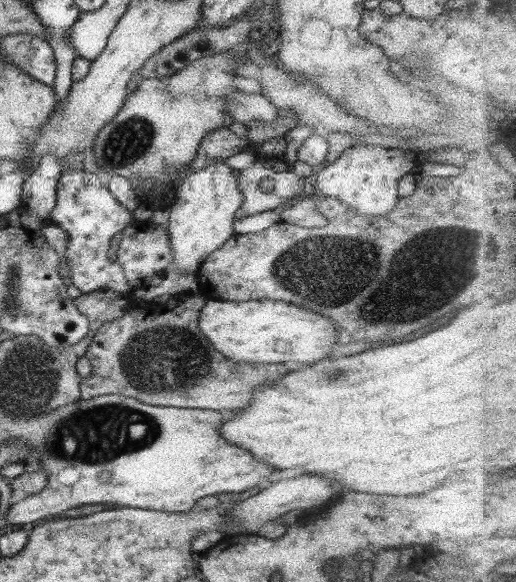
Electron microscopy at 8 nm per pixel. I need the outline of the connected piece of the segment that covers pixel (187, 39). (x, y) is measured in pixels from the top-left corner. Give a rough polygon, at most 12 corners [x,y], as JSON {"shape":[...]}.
{"shape":[[252,19],[221,28],[193,28],[153,53],[135,71],[169,76],[203,56],[249,39]]}

